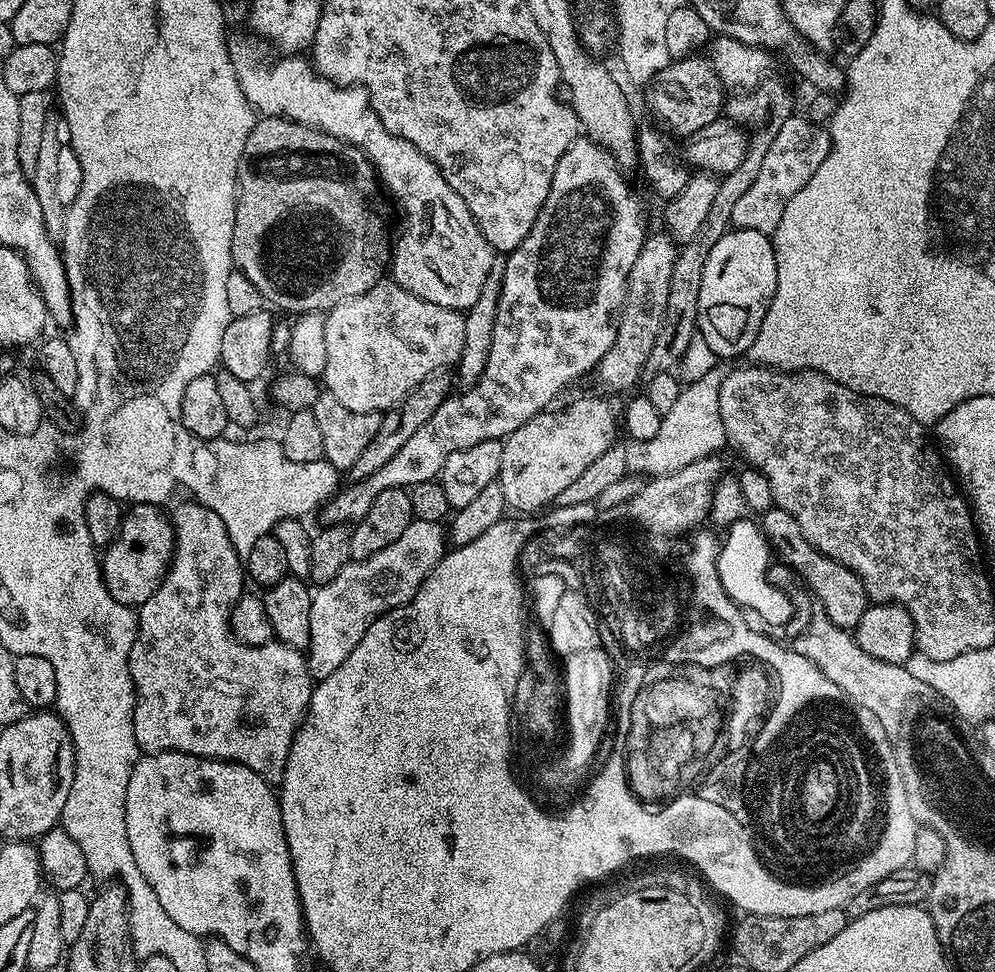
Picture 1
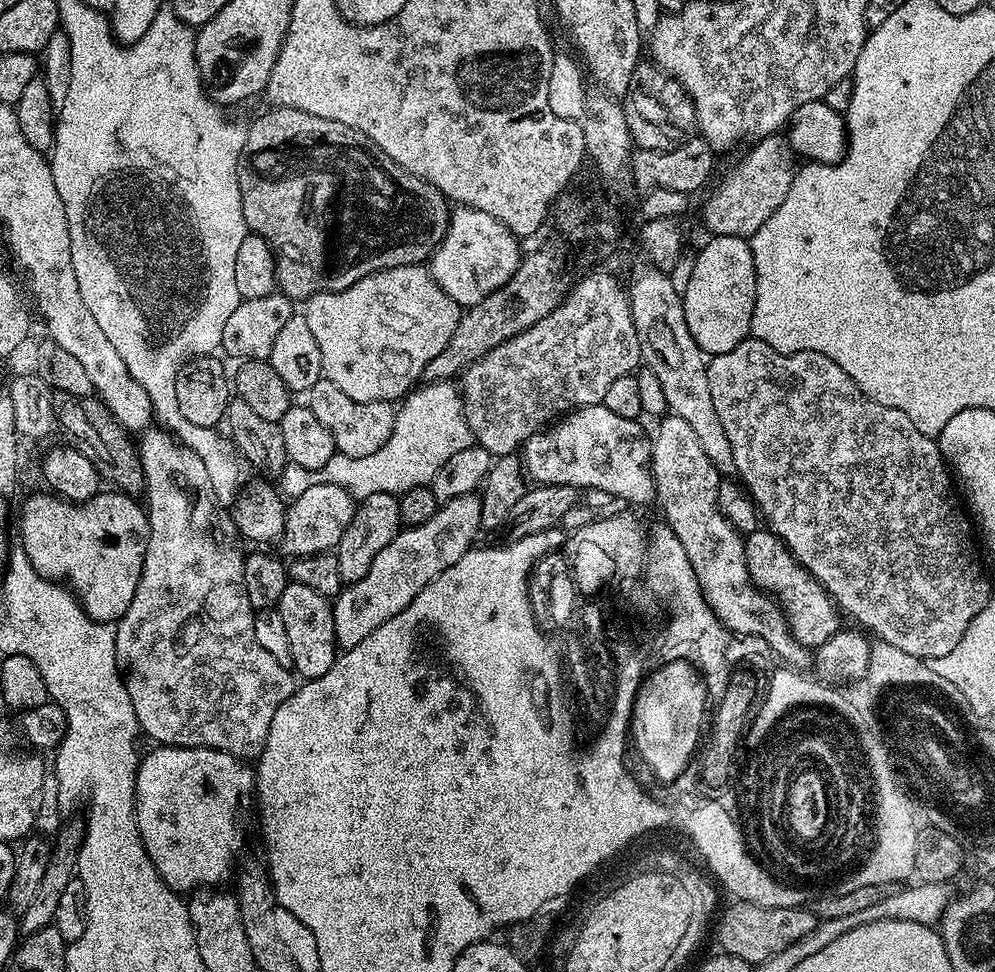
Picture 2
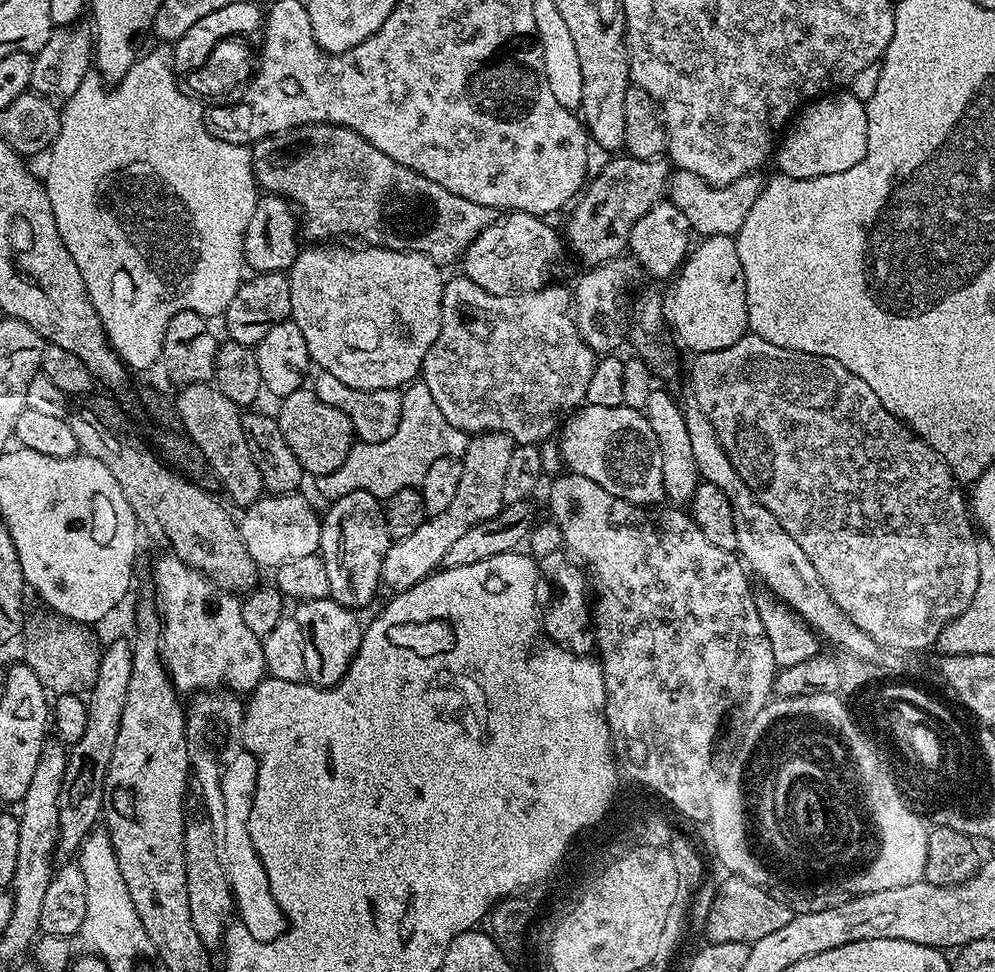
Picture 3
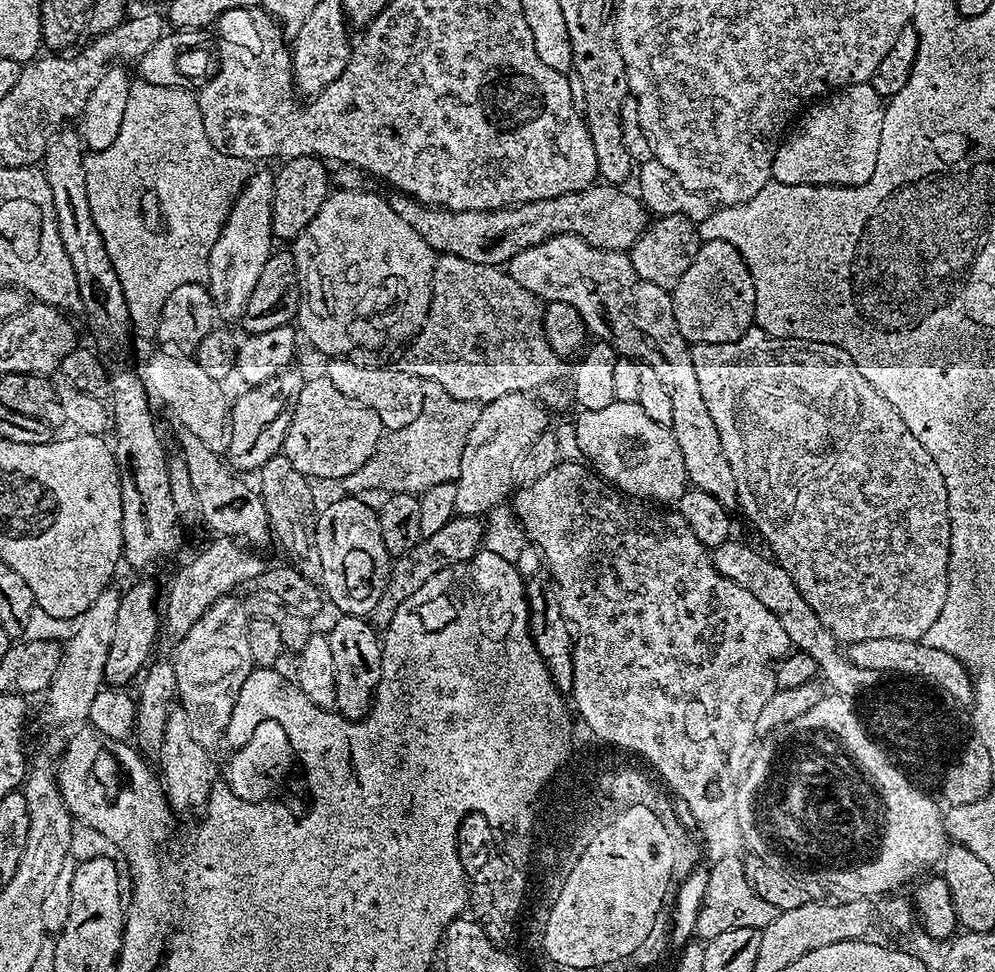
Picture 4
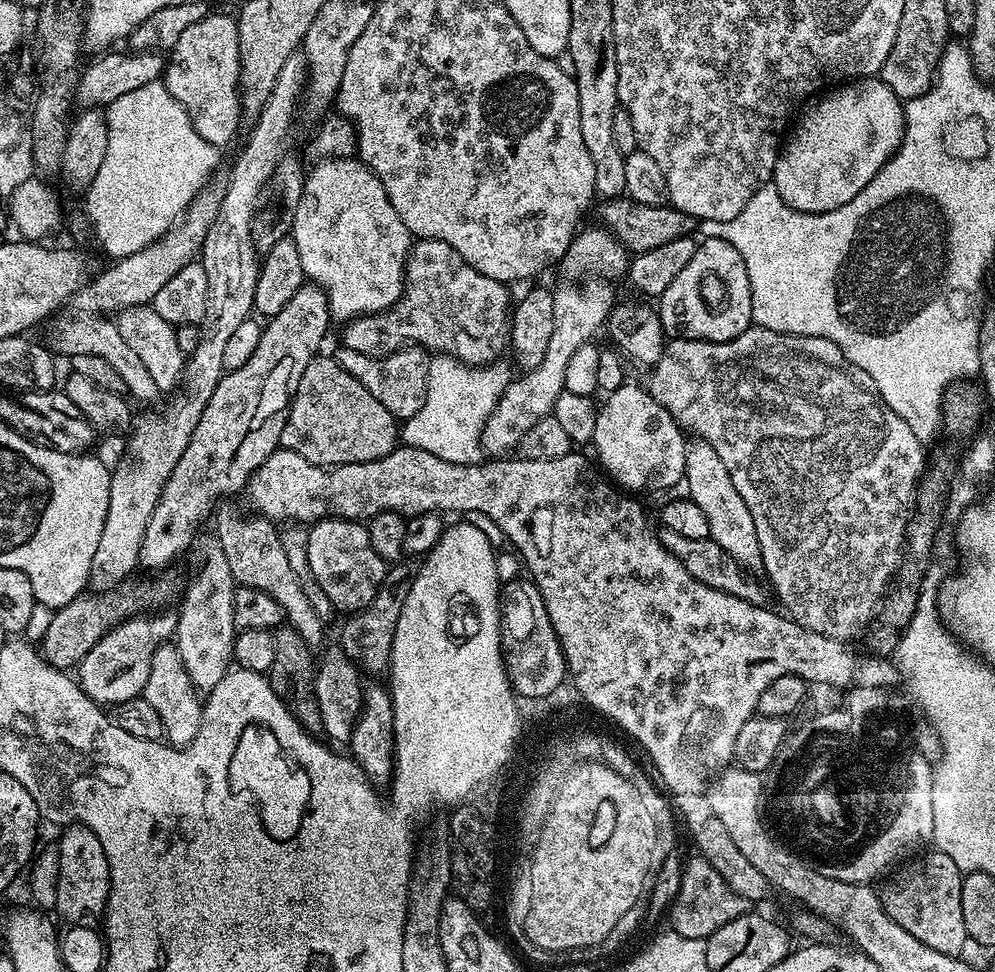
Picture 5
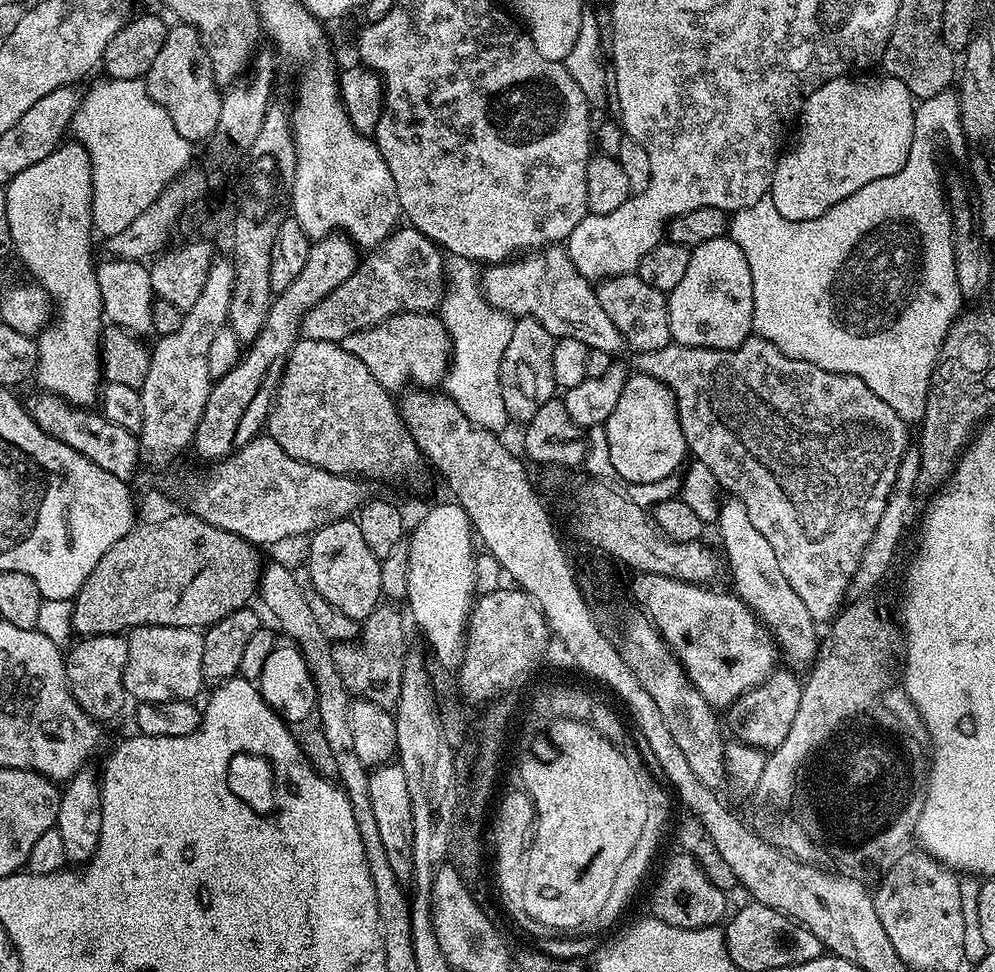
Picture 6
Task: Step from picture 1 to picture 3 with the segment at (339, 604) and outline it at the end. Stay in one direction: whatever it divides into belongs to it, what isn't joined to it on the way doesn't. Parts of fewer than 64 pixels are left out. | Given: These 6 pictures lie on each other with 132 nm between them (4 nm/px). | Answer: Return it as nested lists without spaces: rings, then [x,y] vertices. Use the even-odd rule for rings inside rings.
[[[481,432],[473,435],[464,451],[462,482],[458,482],[458,494],[454,502],[442,514],[429,516],[410,538],[402,538],[392,543],[384,559],[382,574],[383,587],[392,588],[393,593],[404,592],[410,586],[422,582],[443,565],[446,550],[466,534],[478,522],[494,518],[506,506],[502,498],[502,486],[506,482],[506,470],[510,463],[510,454],[514,447],[512,437],[504,432]]]

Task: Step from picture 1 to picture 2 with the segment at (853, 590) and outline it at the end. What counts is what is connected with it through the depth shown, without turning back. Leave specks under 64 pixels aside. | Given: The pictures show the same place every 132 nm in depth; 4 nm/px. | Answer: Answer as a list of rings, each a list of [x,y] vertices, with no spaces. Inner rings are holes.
[[[760,526],[755,532],[747,533],[744,536],[744,557],[753,583],[763,593],[775,599],[788,619],[789,629],[798,644],[806,649],[815,650],[830,642],[830,638],[834,638],[834,634],[841,631],[841,613],[838,611],[836,601],[794,559],[792,551],[775,532]]]

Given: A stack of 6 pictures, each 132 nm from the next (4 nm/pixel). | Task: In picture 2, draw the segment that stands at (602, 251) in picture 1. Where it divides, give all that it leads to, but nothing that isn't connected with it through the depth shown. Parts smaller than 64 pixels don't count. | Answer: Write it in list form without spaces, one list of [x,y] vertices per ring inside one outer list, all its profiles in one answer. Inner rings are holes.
[[[333,484],[310,486],[306,494],[295,497],[284,514],[284,534],[278,544],[289,552],[289,557],[313,556],[319,552],[332,552],[336,543],[346,534],[350,518],[354,518],[357,501],[345,488]]]

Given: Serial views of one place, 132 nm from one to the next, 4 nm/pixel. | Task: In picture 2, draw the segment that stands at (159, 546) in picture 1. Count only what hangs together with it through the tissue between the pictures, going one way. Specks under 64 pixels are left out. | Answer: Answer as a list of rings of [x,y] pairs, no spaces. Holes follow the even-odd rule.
[[[101,490],[96,495],[83,502],[73,502],[65,500],[55,494],[48,496],[32,496],[24,504],[24,509],[20,512],[20,538],[24,542],[22,550],[30,558],[34,570],[38,570],[40,576],[48,580],[57,582],[66,581],[67,587],[71,589],[81,606],[86,610],[86,614],[91,620],[98,620],[102,624],[112,624],[120,620],[122,614],[126,614],[126,606],[130,606],[130,601],[134,599],[134,590],[138,590],[138,578],[142,574],[142,562],[146,558],[146,542],[148,541],[148,514],[143,507],[135,504],[137,502],[131,495],[125,495],[119,490]]]

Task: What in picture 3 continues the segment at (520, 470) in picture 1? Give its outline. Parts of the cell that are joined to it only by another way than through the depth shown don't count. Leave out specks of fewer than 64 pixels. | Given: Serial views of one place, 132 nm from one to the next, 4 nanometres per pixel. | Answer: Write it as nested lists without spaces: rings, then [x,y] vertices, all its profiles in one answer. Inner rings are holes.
[[[585,403],[563,421],[559,436],[560,456],[568,472],[577,472],[582,478],[590,478],[590,482],[598,482],[602,490],[610,490],[610,494],[626,502],[656,506],[665,499],[662,453],[658,451],[658,438],[654,438],[654,430],[650,430],[644,412]]]

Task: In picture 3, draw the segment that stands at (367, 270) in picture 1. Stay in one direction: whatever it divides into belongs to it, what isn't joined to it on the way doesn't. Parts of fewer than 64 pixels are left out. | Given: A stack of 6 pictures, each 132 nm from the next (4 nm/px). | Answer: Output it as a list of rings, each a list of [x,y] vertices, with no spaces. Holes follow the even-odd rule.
[[[304,124],[277,136],[267,136],[251,145],[251,150],[257,185],[265,193],[285,197],[295,205],[302,217],[303,235],[305,232],[312,242],[328,242],[331,236],[361,236],[365,245],[420,252],[435,264],[447,266],[455,260],[457,263],[474,238],[498,219],[497,209],[450,194],[446,186],[438,186],[438,182],[430,182],[430,178],[394,162],[366,138],[337,124]]]

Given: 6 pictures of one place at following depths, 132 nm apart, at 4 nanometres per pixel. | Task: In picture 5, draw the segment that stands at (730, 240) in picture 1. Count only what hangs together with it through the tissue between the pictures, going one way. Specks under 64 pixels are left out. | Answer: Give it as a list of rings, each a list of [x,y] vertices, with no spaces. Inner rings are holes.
[[[701,239],[694,258],[690,258],[682,274],[678,274],[658,298],[658,311],[668,338],[726,342],[741,336],[753,327],[750,278],[742,254],[738,254],[730,242]]]

